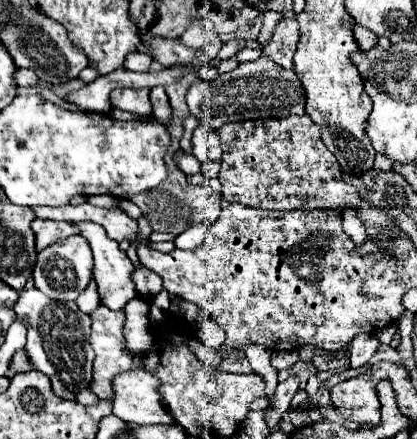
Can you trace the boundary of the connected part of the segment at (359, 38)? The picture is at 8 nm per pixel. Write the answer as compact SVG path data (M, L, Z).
M354 25L354 27L352 27L352 31L354 31L356 43L358 43L358 47L360 47L362 51L372 49L372 47L376 45L376 41L378 41L378 37L376 37L374 33L370 33L368 29L364 29L364 27L360 27L360 25Z

